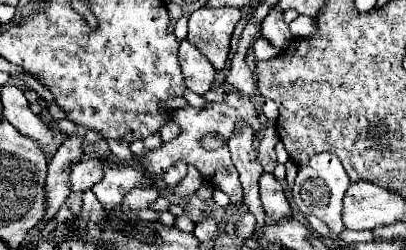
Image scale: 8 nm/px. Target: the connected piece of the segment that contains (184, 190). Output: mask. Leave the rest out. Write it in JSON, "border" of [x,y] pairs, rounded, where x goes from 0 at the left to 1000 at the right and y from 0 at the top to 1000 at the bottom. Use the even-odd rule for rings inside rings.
{"border":[[[463,660],[463,700],[448,716],[448,732],[438,732],[424,764],[429,764],[429,780],[438,780],[438,788],[468,788],[493,740],[498,740],[498,700],[493,700],[493,684],[478,668],[478,660]]]}

